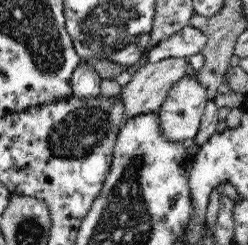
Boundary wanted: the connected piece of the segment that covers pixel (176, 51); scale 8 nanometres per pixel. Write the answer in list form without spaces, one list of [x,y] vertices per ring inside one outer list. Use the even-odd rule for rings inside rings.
[[[185,27],[169,39],[150,46],[145,54],[145,63],[157,63],[170,57],[189,57],[202,52],[206,46],[206,37],[201,31]]]

